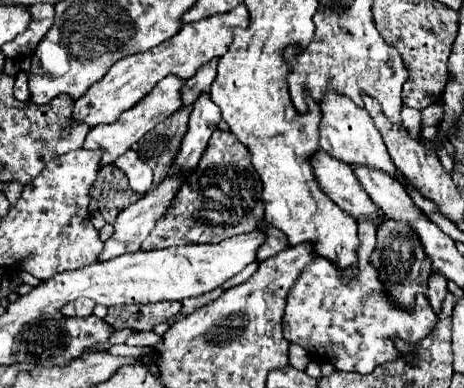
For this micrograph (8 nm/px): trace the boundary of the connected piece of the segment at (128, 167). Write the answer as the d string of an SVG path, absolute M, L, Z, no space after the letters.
M129 150L127 154L121 154L117 160L115 160L115 166L121 168L127 178L129 178L129 186L139 192L139 194L145 194L151 190L151 182L153 182L153 172L147 164L143 164L139 160L139 156Z

